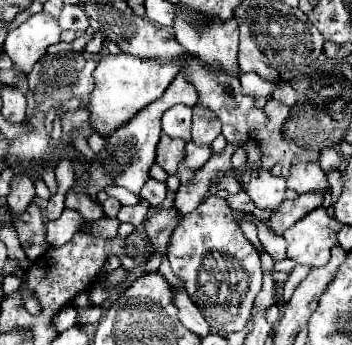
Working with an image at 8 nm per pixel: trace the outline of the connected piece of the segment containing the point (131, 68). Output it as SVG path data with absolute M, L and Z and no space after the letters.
M124 52L106 54L94 70L96 88L90 94L90 122L94 130L98 134L108 134L128 122L138 110L148 106L152 100L160 98L170 86L172 78L176 78L176 74L180 72L184 60L184 56L178 56L168 62L158 62L154 58L136 58Z

